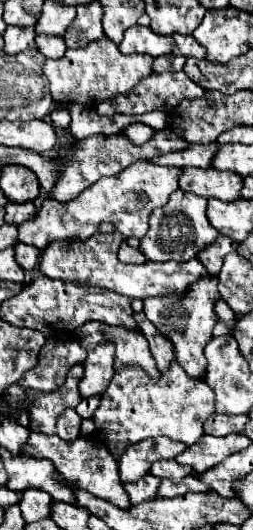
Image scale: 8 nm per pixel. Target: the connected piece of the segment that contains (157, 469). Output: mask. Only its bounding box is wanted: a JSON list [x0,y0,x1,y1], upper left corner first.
[151,458,193,482]

